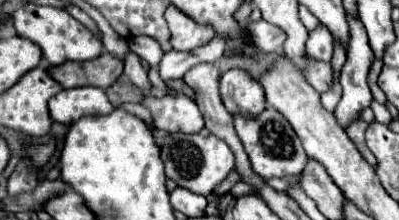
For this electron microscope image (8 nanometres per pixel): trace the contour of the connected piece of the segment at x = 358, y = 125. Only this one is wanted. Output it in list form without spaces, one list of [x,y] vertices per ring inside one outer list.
[[[361,119],[351,123],[346,129],[345,132],[353,143],[358,148],[359,152],[365,158],[365,160],[372,165],[374,169],[377,167],[377,160],[368,149],[365,139],[365,132],[369,124]]]

